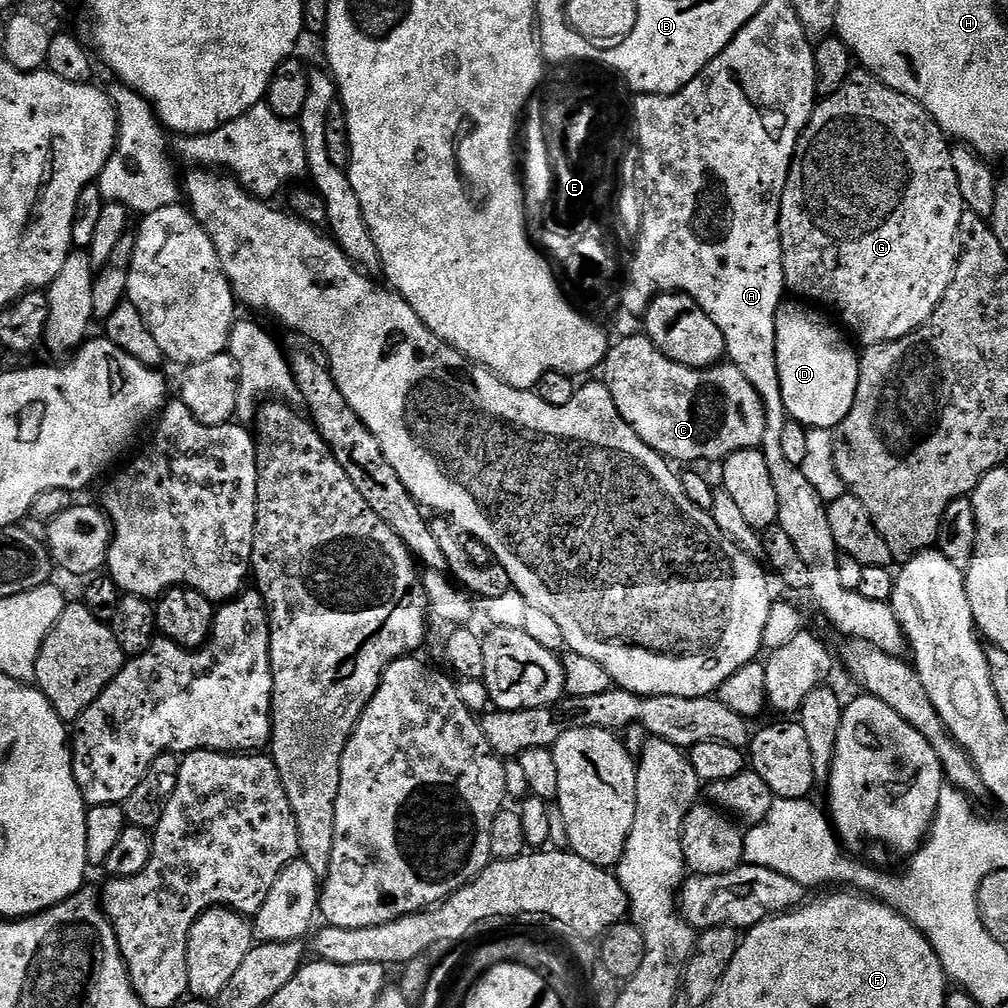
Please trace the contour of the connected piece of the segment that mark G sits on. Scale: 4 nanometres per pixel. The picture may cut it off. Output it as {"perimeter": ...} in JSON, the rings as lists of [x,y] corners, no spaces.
{"perimeter":[[[853,71],[848,81],[837,92],[823,97],[812,109],[812,117],[796,144],[796,153],[788,171],[780,203],[784,287],[801,301],[811,302],[813,305],[821,304],[816,305],[821,309],[829,308],[824,310],[831,313],[849,333],[852,331],[861,340],[861,345],[889,344],[906,338],[906,334],[917,332],[932,317],[954,278],[958,255],[958,226],[965,210],[962,190],[958,190],[958,174],[954,174],[950,140],[944,135],[938,122],[934,122],[934,118],[917,100],[911,100],[906,94],[898,94],[898,90],[890,90],[890,86],[877,80],[871,72]]]}

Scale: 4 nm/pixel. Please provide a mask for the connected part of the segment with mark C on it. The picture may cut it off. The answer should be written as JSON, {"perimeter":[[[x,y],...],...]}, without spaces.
{"perimeter":[[[639,335],[628,336],[617,344],[615,341],[609,347],[602,365],[602,382],[610,390],[610,398],[614,398],[620,417],[632,427],[638,438],[642,438],[642,442],[646,442],[646,446],[669,461],[681,460],[684,466],[696,466],[699,460],[722,462],[735,452],[760,448],[766,430],[764,404],[738,366],[731,362],[713,364],[711,368],[682,366],[666,359],[647,335]]]}

